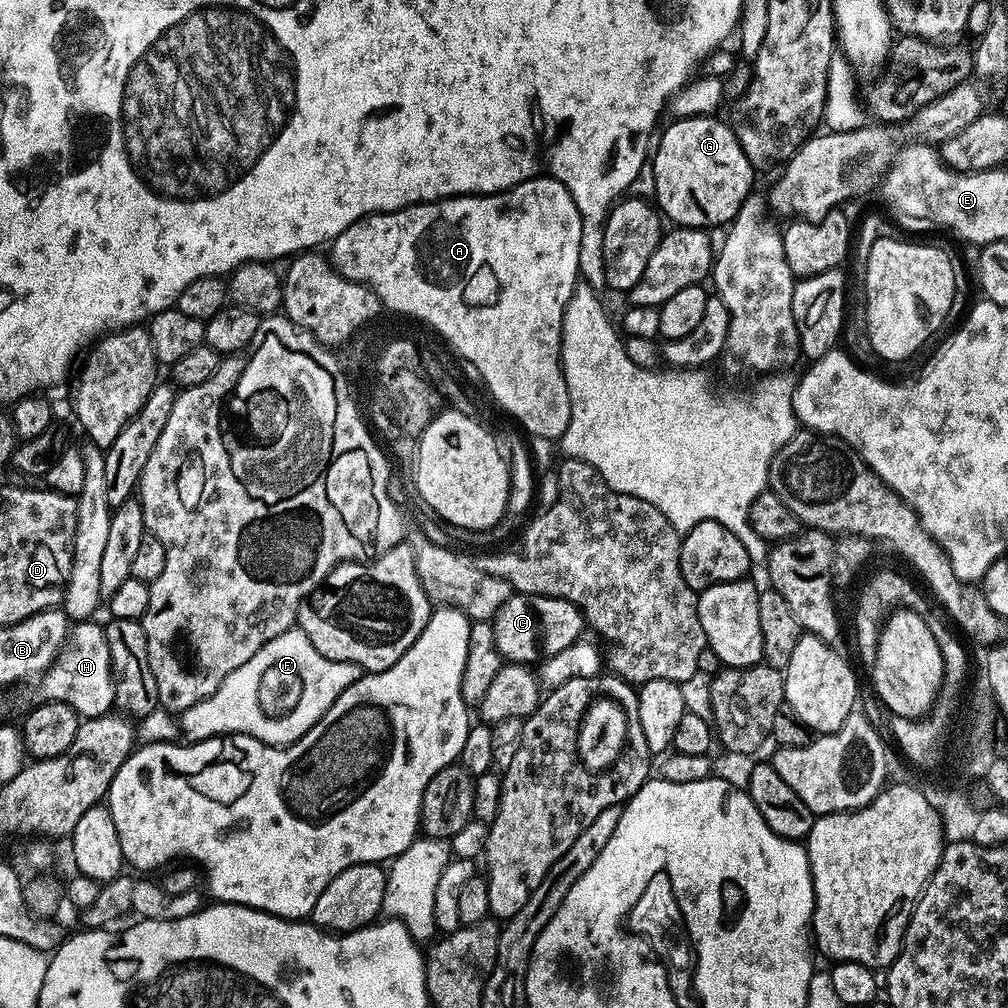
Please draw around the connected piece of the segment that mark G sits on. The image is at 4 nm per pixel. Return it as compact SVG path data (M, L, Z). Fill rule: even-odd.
M715 115L710 116L685 116L673 119L672 125L659 133L654 144L654 151L650 156L650 171L653 174L654 200L659 211L673 225L682 228L703 228L712 230L715 224L727 225L736 219L744 199L753 195L752 172L754 166L746 158L746 154L736 132L727 119L716 120Z

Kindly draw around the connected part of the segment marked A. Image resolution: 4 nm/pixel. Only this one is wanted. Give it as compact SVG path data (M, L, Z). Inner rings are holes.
M541 174L533 180L515 184L505 192L494 192L491 196L450 196L447 200L431 200L428 204L399 208L397 212L375 212L372 216L364 216L331 241L330 263L346 279L371 288L387 311L389 308L392 312L401 312L404 316L413 316L429 324L462 359L469 360L480 371L489 394L517 420L515 423L529 437L541 436L544 440L556 442L563 436L570 422L570 390L566 390L566 378L560 365L560 339L566 306L581 279L578 250L583 242L584 219L580 217L570 190L566 190L566 186L562 186L562 182L553 176Z

